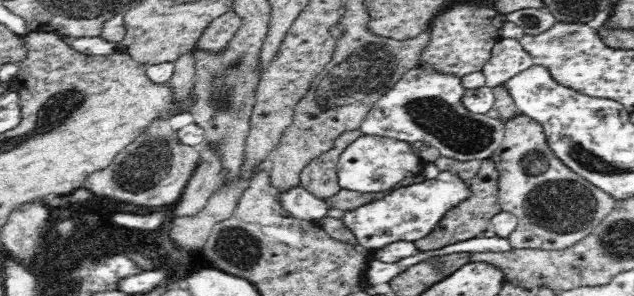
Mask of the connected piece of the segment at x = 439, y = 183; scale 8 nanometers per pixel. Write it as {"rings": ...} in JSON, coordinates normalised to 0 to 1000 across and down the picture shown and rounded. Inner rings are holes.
{"rings":[[[699,574],[680,608],[674,605],[628,639],[620,635],[591,682],[582,682],[560,709],[544,709],[539,740],[563,801],[566,828],[587,855],[620,818],[639,811],[655,821],[670,804],[697,743],[699,726],[724,682],[730,682],[740,652],[737,611],[727,608],[713,581]]]}

